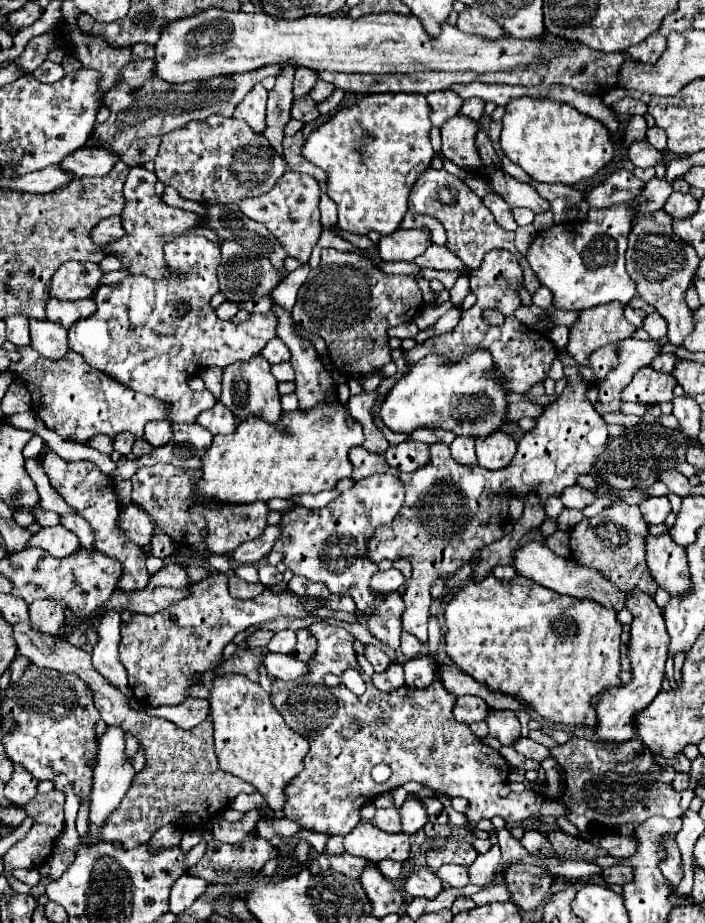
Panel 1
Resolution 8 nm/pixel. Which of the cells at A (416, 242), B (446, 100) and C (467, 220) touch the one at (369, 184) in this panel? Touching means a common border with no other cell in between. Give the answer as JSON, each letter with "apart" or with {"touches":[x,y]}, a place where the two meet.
{"A":{"touches":[390,233]},"B":{"touches":[430,111]},"C":{"touches":[413,187]}}

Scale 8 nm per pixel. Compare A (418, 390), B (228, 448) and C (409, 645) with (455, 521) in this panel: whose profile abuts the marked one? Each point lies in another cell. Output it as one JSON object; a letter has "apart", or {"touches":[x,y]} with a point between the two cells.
{"A":{"touches":[440,442]},"B":{"touches":[350,460]},"C":{"touches":[415,636]}}

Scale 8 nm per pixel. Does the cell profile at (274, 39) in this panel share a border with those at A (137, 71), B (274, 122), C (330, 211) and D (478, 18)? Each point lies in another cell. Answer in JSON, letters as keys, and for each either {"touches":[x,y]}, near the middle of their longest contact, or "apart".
{"A":{"touches":[210,78]},"B":{"touches":[290,64]},"C":"apart","D":{"touches":[479,36]}}

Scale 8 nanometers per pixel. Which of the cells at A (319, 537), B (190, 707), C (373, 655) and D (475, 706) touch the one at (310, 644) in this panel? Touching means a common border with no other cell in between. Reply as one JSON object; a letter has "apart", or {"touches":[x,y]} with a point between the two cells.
{"A":"apart","B":"apart","C":"apart","D":"apart"}

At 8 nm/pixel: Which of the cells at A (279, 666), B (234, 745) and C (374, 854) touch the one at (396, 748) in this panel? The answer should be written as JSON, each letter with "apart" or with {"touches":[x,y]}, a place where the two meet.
{"A":{"touches":[294,679]},"B":{"touches":[300,735]},"C":{"touches":[353,829]}}

